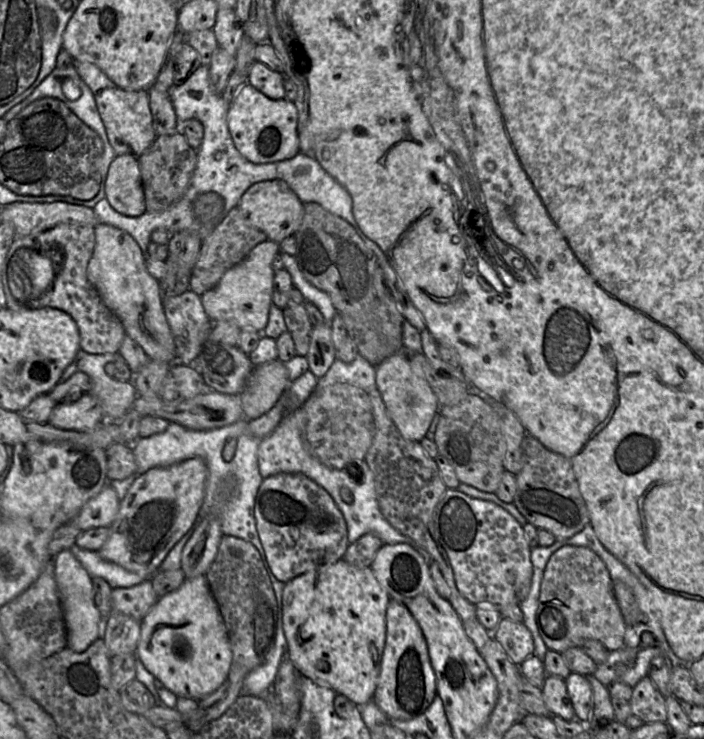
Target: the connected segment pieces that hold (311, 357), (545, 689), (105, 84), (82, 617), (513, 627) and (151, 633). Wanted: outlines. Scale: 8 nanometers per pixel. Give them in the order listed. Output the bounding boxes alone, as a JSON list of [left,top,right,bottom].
[[306,323,336,379],[542,675,575,721],[73,60,157,158],[53,549,103,653],[492,617,534,666],[136,574,232,700]]

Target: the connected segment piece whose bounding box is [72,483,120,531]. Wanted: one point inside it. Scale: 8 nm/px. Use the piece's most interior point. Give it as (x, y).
(100, 511)

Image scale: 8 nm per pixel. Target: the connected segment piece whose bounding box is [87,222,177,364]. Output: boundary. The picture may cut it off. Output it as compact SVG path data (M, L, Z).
M100 222L94 228L95 247L88 263L87 278L105 305L120 319L125 333L135 340L150 359L177 362L174 338L165 316L160 281L153 278L136 240L124 230Z

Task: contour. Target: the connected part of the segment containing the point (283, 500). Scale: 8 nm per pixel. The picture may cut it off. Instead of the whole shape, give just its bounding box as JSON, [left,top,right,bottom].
[254,473,349,583]

